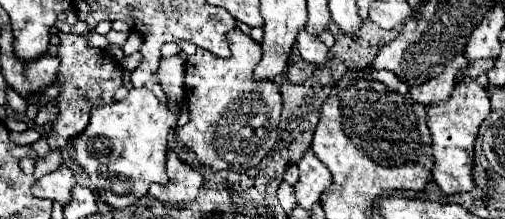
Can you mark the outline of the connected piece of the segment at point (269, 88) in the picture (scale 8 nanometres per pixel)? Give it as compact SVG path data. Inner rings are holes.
M239 28L231 30L227 34L227 40L229 40L231 52L233 52L231 58L227 58L227 60L213 56L211 52L201 50L201 48L193 56L187 58L187 64L185 64L185 100L187 100L189 110L191 110L191 120L185 126L177 128L177 138L187 148L195 150L199 160L213 172L219 172L219 170L247 172L249 168L257 166L277 142L277 124L279 124L279 116L281 116L283 98L281 98L281 90L279 90L277 82L271 82L271 80L257 82L255 80L253 70L261 58L259 44L251 36L241 32Z

